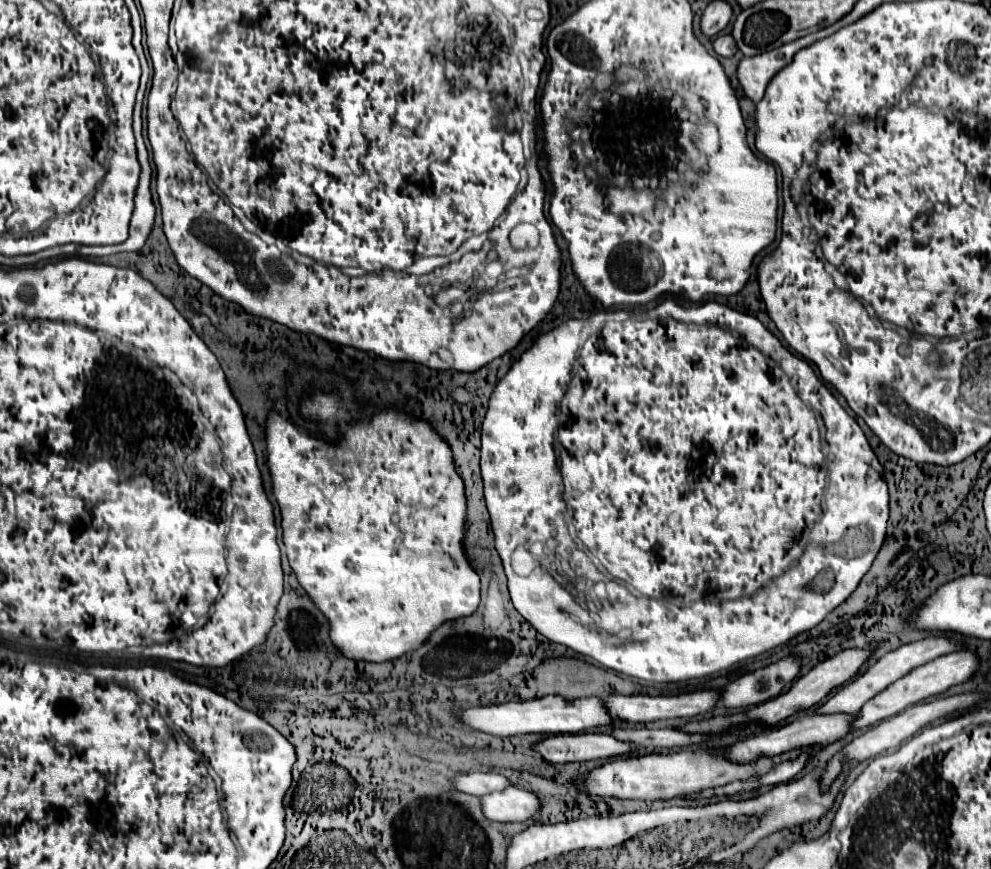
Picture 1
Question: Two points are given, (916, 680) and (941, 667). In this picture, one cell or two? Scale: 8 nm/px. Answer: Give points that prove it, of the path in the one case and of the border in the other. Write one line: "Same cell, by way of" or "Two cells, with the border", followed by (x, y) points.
Same cell, by way of (922, 683)

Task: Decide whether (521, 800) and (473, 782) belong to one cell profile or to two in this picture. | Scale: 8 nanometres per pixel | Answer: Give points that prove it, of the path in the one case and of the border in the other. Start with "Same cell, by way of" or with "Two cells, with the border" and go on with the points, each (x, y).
Two cells, with the border (480, 797), (483, 795), (487, 795), (487, 793), (492, 793), (493, 791), (500, 791), (502, 790), (502, 788), (505, 788), (506, 786), (512, 784)

